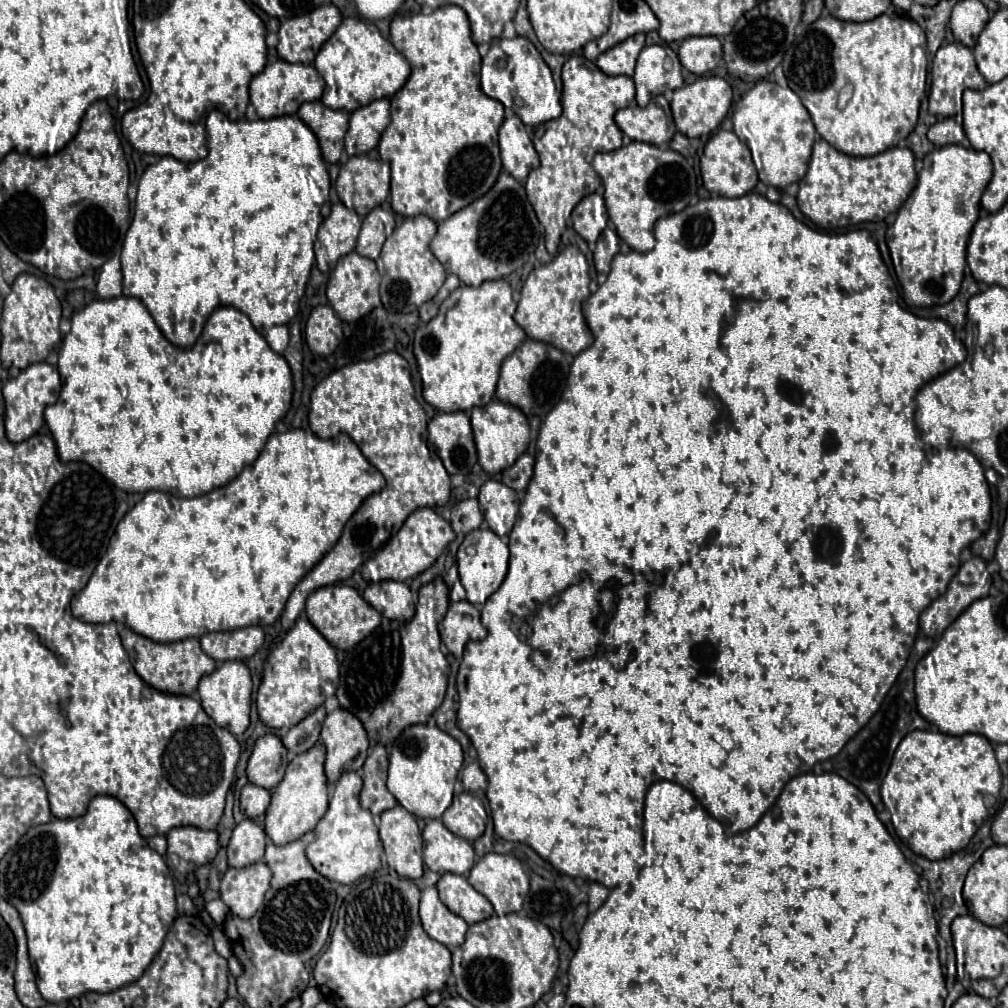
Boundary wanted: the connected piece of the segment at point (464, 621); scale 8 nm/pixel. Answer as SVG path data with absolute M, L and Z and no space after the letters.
M466 600L452 602L442 620L440 638L456 658L462 658L466 642L486 638L486 628L480 622L478 608Z

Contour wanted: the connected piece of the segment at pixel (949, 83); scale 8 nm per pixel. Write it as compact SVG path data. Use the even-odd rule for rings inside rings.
M952 42L952 44L944 44L938 48L934 62L932 62L932 84L930 84L930 112L938 118L953 118L957 123L962 124L962 96L966 88L972 90L984 90L986 88L986 80L984 76L980 76L980 70L976 68L974 62L974 54L968 46L960 44L960 42Z

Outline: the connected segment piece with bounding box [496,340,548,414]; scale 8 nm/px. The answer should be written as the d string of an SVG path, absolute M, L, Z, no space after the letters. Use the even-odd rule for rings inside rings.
M526 340L520 348L516 348L504 362L500 370L500 380L496 388L496 396L520 408L524 414L530 414L532 394L530 394L530 378L544 362L548 354L548 344L538 340Z

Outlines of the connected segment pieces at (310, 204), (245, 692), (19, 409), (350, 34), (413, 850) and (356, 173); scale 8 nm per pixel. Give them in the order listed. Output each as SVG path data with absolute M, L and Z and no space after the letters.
M212 110L206 120L206 132L208 132L208 156L200 162L194 164L184 164L172 156L164 156L158 164L148 166L148 170L142 174L138 182L138 196L136 196L136 206L134 206L134 218L132 224L126 232L122 246L122 275L123 275L123 295L138 296L142 304L148 308L150 316L156 320L158 328L164 332L164 336L180 348L190 348L198 336L200 330L204 328L204 322L208 314L218 308L220 304L224 306L236 306L240 312L244 312L254 328L260 334L266 334L272 326L278 324L288 324L296 312L298 312L298 302L304 296L310 270L314 264L314 240L318 226L322 220L328 216L330 210L330 176L322 160L322 152L318 146L318 140L314 132L296 116L280 116L280 118L268 118L268 120L230 120L226 118L220 110Z
M228 660L218 666L212 674L202 676L198 684L198 696L204 712L222 728L228 728L234 736L240 736L250 724L250 702L252 702L252 678L250 670L240 660Z
M38 362L28 368L24 368L16 378L8 380L4 384L4 402L6 402L6 436L12 442L24 442L32 434L36 434L44 424L44 408L48 404L54 404L60 394L60 376L56 366L50 366L48 362Z
M346 18L328 42L322 44L316 54L314 68L326 82L322 104L346 112L354 112L372 100L394 96L410 76L408 60L380 34L372 22L362 22L358 18Z
M398 804L396 808L382 812L380 838L390 868L402 878L416 880L422 876L422 832L416 818L404 806Z
M376 150L352 156L338 174L336 192L340 200L366 216L372 208L380 206L390 194L390 166Z

